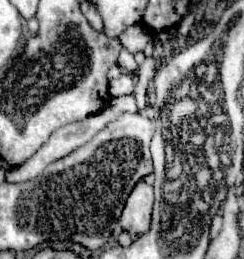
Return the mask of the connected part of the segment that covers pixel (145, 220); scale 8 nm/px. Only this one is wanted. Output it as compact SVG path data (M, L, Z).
M144 181L138 183L124 205L124 211L120 217L122 229L128 231L132 237L144 235L152 223L152 205L154 205L152 187L146 185Z

